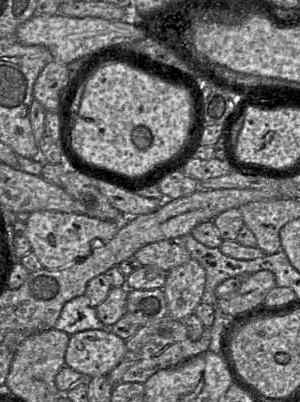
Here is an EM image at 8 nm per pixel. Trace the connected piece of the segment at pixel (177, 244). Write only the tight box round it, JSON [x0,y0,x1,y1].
[133,236,191,272]

